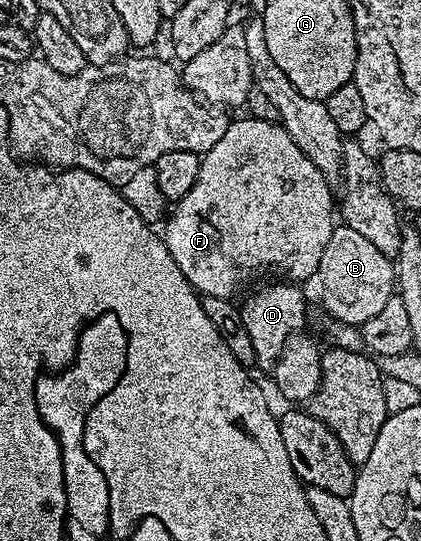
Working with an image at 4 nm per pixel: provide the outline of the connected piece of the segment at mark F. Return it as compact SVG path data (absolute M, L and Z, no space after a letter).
M250 115L244 116L244 118L244 121L232 120L228 124L225 135L221 135L220 141L208 153L202 154L197 171L197 183L193 183L189 195L174 202L169 216L162 226L164 229L161 229L163 242L167 245L169 255L173 255L173 263L177 263L177 267L181 267L181 275L185 275L185 279L189 279L189 283L196 293L203 297L234 298L236 296L234 293L250 277L267 276L267 279L286 279L291 283L304 283L303 281L309 280L310 277L312 280L318 274L321 255L325 252L325 243L329 243L329 235L336 227L336 222L331 221L331 189L327 186L330 184L326 175L303 154L301 147L297 147L297 143L293 143L293 139L283 130L282 125L274 121L259 121Z

